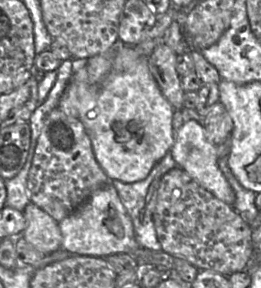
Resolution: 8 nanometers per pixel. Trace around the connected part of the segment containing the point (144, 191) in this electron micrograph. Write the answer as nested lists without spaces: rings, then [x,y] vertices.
[[[169,151],[141,181],[124,183],[110,180],[131,218],[136,241],[141,248],[161,251],[153,222],[157,194],[162,177],[171,169],[178,167]]]

